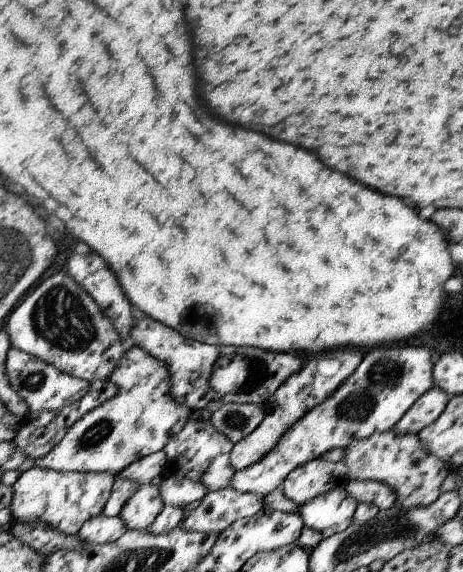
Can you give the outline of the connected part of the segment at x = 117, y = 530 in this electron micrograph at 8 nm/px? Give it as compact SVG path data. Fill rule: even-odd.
M103 514L89 520L78 532L78 539L83 543L110 543L121 538L127 530L123 519L108 517Z

